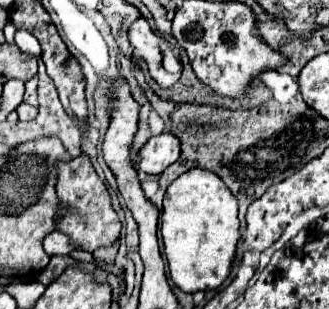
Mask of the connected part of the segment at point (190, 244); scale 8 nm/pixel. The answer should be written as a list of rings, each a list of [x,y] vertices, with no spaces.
[[[199,167],[189,169],[167,187],[163,199],[161,235],[169,275],[181,291],[195,293],[199,289],[217,289],[229,275],[231,261],[235,257],[235,245],[239,239],[237,201],[215,173]]]

